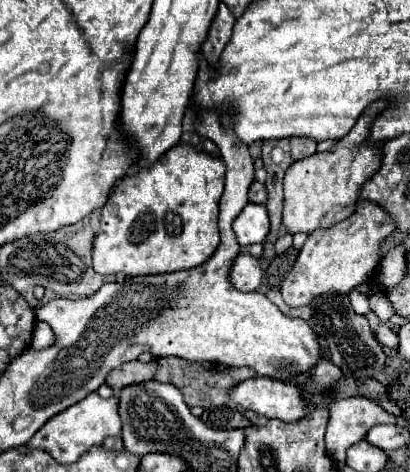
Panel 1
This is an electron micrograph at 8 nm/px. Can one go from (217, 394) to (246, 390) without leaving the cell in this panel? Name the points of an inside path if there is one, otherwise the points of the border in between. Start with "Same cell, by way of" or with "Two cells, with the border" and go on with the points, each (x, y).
Two cells, with the border (256, 376), (255, 378), (241, 381), (235, 387), (231, 387), (227, 391), (227, 397), (237, 407), (251, 410), (253, 413), (268, 417), (270, 420)

